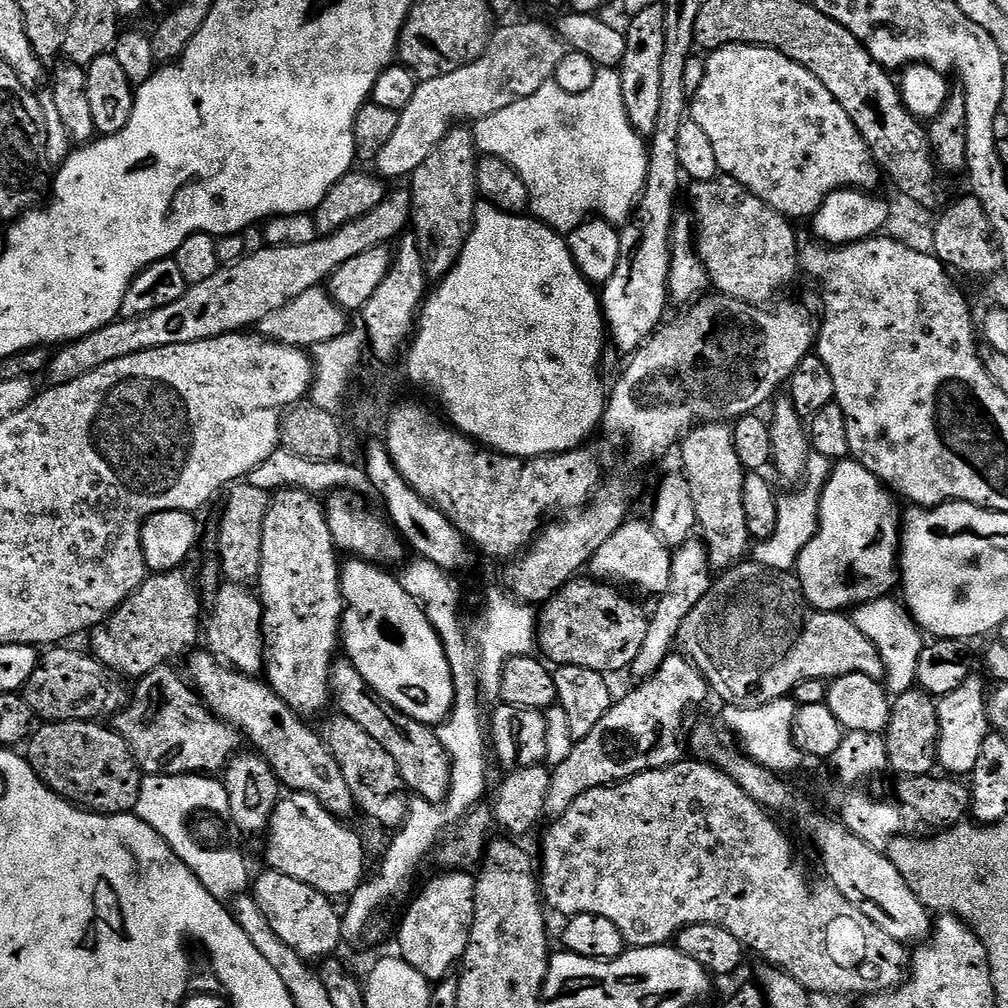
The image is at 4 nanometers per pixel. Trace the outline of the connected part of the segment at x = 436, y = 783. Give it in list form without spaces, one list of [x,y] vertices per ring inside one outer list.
[[[347,658],[337,659],[333,663],[331,687],[334,689],[335,703],[336,700],[340,703],[339,711],[358,722],[370,738],[376,739],[390,753],[409,789],[419,799],[429,800],[432,804],[444,801],[452,785],[452,759],[442,746],[437,729],[402,714],[402,710],[386,702],[386,698],[373,690],[370,682],[358,674],[352,661]]]

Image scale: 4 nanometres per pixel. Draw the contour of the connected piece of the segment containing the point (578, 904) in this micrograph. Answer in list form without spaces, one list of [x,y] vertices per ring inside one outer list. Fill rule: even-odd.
[[[685,758],[678,761],[676,764],[671,764],[668,768],[659,768],[658,770],[643,772],[637,776],[630,777],[628,780],[622,780],[618,784],[610,784],[602,788],[591,788],[590,790],[583,792],[578,798],[574,798],[574,802],[570,802],[570,810],[566,810],[566,814],[555,817],[555,819],[551,821],[552,825],[550,825],[544,832],[544,845],[540,848],[540,860],[538,856],[538,864],[542,869],[538,876],[540,887],[542,889],[542,899],[551,911],[553,908],[554,911],[561,912],[561,914],[564,915],[564,918],[571,918],[578,914],[594,914],[595,916],[601,916],[602,918],[610,918],[610,922],[614,922],[614,926],[618,926],[618,930],[622,930],[622,938],[624,939],[625,945],[634,948],[658,948],[667,945],[669,941],[675,937],[676,933],[681,932],[686,926],[694,926],[695,924],[722,926],[726,930],[730,930],[730,934],[734,934],[734,938],[738,938],[738,942],[743,944],[749,953],[757,952],[757,954],[764,959],[764,962],[779,968],[781,972],[786,972],[788,975],[793,976],[798,982],[802,982],[802,986],[813,994],[819,994],[819,992],[833,992],[836,996],[856,995],[857,998],[863,998],[872,995],[873,992],[889,992],[905,979],[906,969],[910,964],[909,953],[907,951],[904,953],[905,945],[901,943],[901,941],[890,938],[890,934],[886,934],[886,930],[874,926],[874,922],[870,922],[870,918],[866,918],[866,914],[862,914],[862,910],[858,910],[850,902],[846,902],[846,898],[842,898],[842,894],[838,894],[838,890],[833,884],[821,882],[821,884],[812,884],[808,888],[808,872],[798,861],[796,861],[796,856],[792,853],[791,838],[788,837],[787,834],[771,820],[771,818],[773,819],[766,809],[764,809],[764,807],[758,802],[754,802],[754,798],[747,796],[742,790],[742,786],[738,786],[733,782],[725,772],[720,771],[719,768],[707,762],[701,762],[696,758]]]

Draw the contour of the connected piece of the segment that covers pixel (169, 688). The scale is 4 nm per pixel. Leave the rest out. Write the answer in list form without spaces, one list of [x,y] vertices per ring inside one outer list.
[[[165,666],[135,681],[128,705],[114,717],[114,727],[126,746],[130,746],[141,773],[149,776],[223,773],[232,757],[241,751],[241,733],[213,714],[195,687],[174,669]]]

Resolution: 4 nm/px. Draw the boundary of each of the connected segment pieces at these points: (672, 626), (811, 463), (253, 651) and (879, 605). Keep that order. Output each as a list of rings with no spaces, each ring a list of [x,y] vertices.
[[[693,538],[685,542],[680,548],[672,552],[672,565],[670,566],[670,586],[666,591],[659,593],[656,609],[650,612],[648,616],[648,629],[646,630],[646,639],[642,641],[642,650],[638,650],[638,658],[634,658],[630,672],[634,674],[635,679],[648,679],[658,670],[658,666],[662,666],[662,662],[666,662],[666,658],[673,655],[674,649],[677,647],[680,631],[682,630],[682,622],[686,622],[686,618],[690,614],[690,610],[694,610],[694,606],[698,606],[698,602],[702,602],[702,598],[706,598],[706,594],[712,589],[714,579],[713,569],[708,563],[708,547],[704,545],[703,539]]]
[[[809,455],[806,483],[796,490],[801,492],[796,492],[788,501],[783,501],[778,510],[778,526],[774,526],[774,534],[770,539],[759,541],[751,549],[750,556],[755,563],[767,568],[795,569],[796,559],[800,557],[810,538],[814,538],[820,525],[820,491],[824,489],[824,483],[828,480],[833,467],[833,461],[827,460],[824,456]]]
[[[224,582],[216,591],[211,604],[212,617],[206,620],[207,647],[225,664],[243,672],[245,676],[263,673],[266,668],[264,605],[260,603],[259,595],[243,584]]]
[[[891,595],[880,596],[868,604],[857,604],[851,609],[852,621],[874,642],[874,646],[882,654],[882,662],[886,673],[886,687],[893,697],[901,696],[917,683],[916,671],[918,658],[926,643],[926,636],[917,628],[916,620],[910,615],[907,607],[899,599],[892,600]]]

